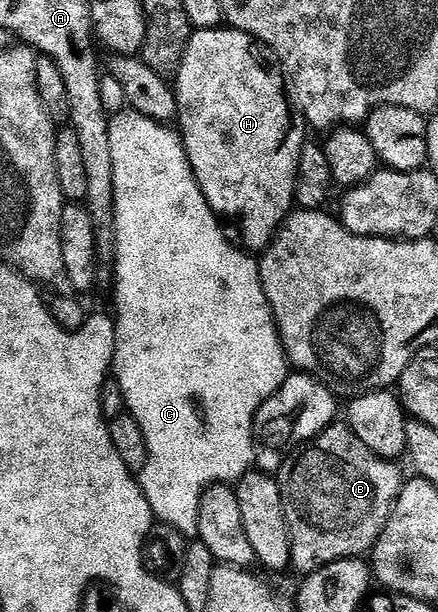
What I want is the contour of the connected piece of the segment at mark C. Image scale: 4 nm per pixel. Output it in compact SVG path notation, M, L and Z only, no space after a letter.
M120 112L111 119L109 148L113 148L113 188L115 189L115 272L113 275L113 291L115 290L115 310L113 309L113 317L115 319L115 361L113 363L113 378L114 381L118 382L121 392L125 396L125 404L127 405L126 413L133 415L137 420L137 424L141 424L141 432L145 432L145 444L149 444L149 460L137 477L139 479L139 487L143 489L145 496L149 500L149 508L151 509L152 515L154 515L162 525L177 528L186 538L191 540L199 533L199 509L201 508L201 500L203 499L204 492L211 486L238 483L239 479L245 477L252 469L255 461L253 436L254 417L257 414L257 410L281 388L283 382L289 375L289 363L287 361L287 353L285 353L283 345L281 344L279 329L275 327L275 313L271 310L269 300L265 296L265 288L261 284L258 261L256 261L246 249L238 248L239 250L235 250L234 244L223 235L223 230L219 227L220 219L205 200L205 196L201 192L201 188L195 179L195 173L191 170L191 165L187 159L187 150L183 147L183 139L174 129L172 129L173 131L170 129L172 129L170 125L134 112Z

